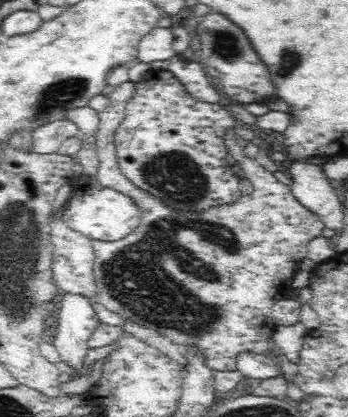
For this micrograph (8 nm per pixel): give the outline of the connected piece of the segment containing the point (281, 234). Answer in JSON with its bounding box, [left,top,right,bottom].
[91,81,324,372]

